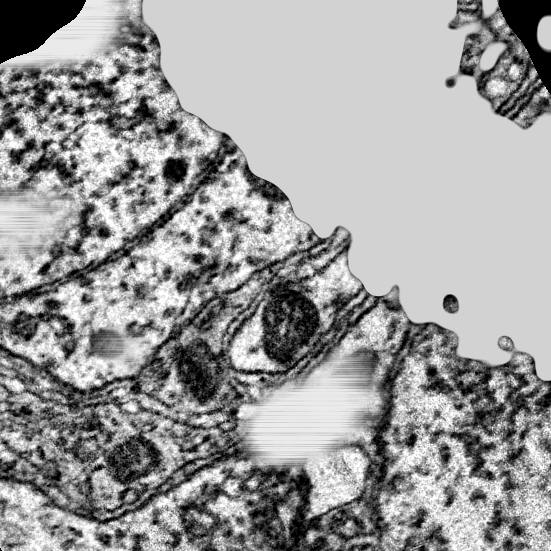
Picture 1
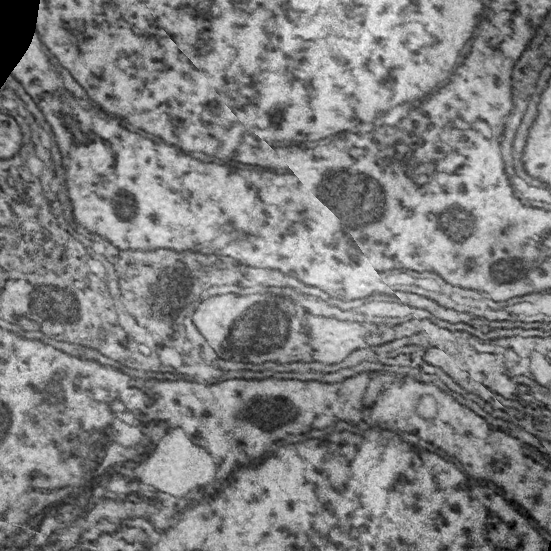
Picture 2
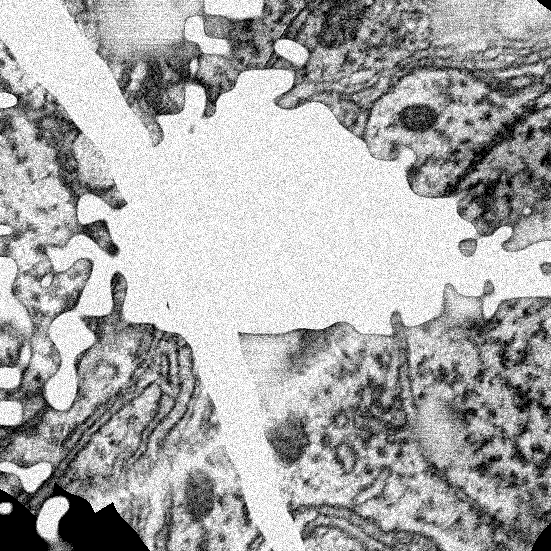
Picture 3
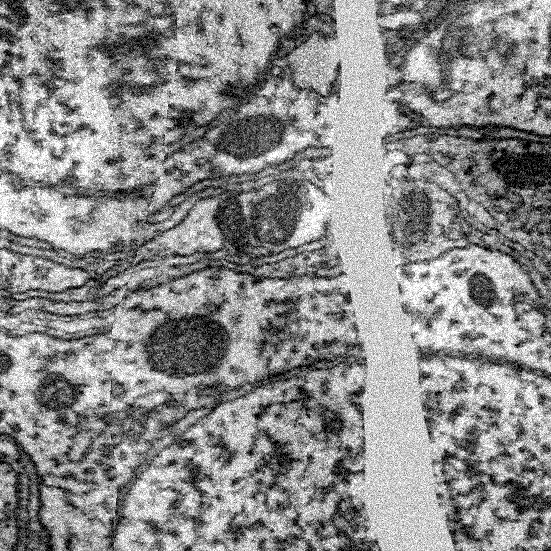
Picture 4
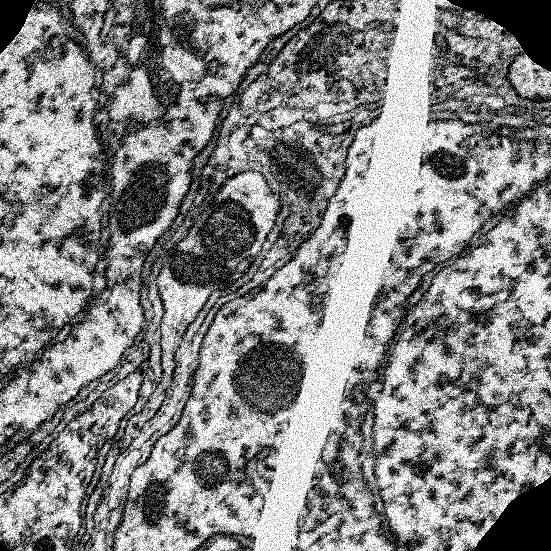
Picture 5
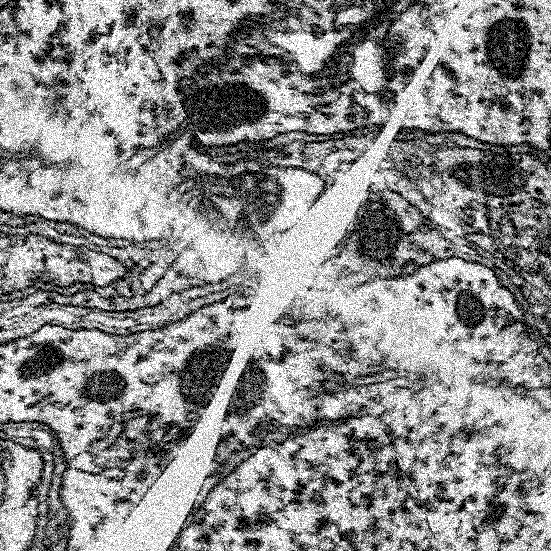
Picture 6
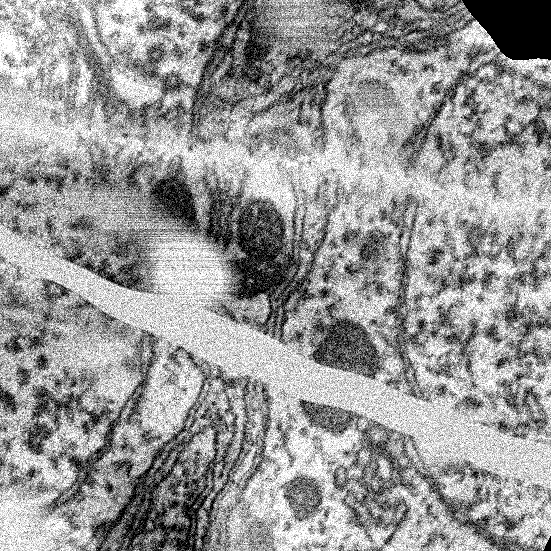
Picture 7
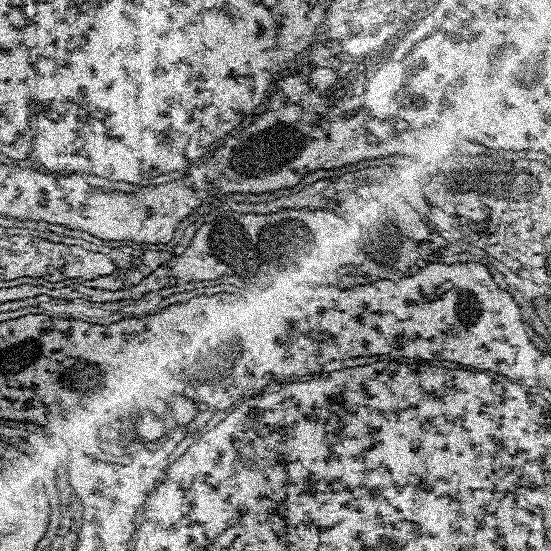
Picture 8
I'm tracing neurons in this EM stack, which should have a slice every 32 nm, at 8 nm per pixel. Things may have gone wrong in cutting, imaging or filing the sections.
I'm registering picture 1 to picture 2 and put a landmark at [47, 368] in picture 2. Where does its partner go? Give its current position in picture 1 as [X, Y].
[177, 509]

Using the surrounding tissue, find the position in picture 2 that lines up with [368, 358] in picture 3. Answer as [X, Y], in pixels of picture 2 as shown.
[358, 169]

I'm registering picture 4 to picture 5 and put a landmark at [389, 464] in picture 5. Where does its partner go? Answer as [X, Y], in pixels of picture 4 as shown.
[176, 453]

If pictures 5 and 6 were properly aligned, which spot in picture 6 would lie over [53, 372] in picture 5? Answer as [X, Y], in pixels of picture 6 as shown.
[57, 186]

